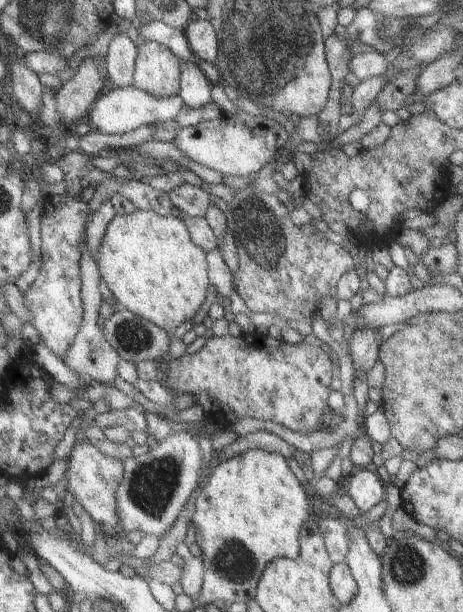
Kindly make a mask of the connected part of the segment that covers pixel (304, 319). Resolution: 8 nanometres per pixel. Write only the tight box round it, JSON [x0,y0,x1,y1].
[225,186,355,335]

